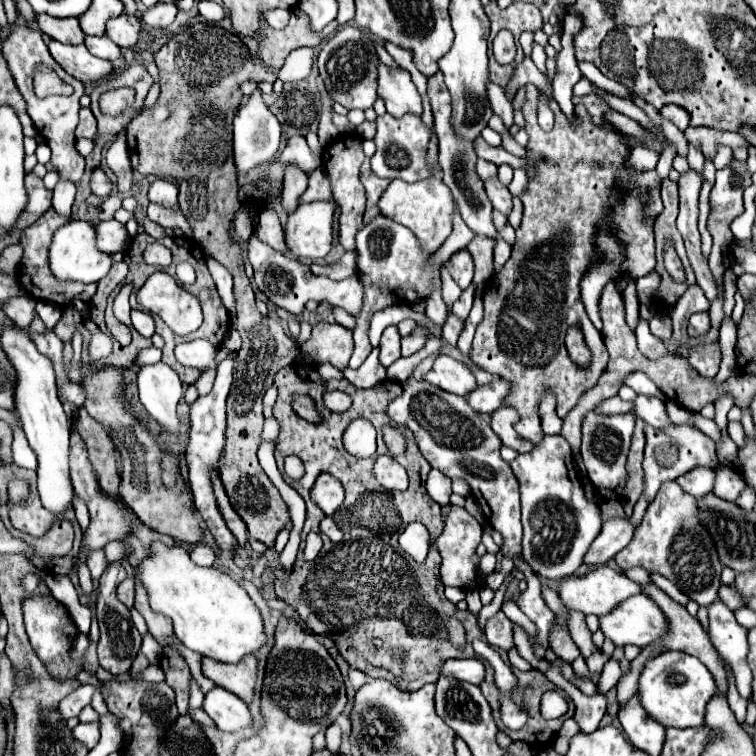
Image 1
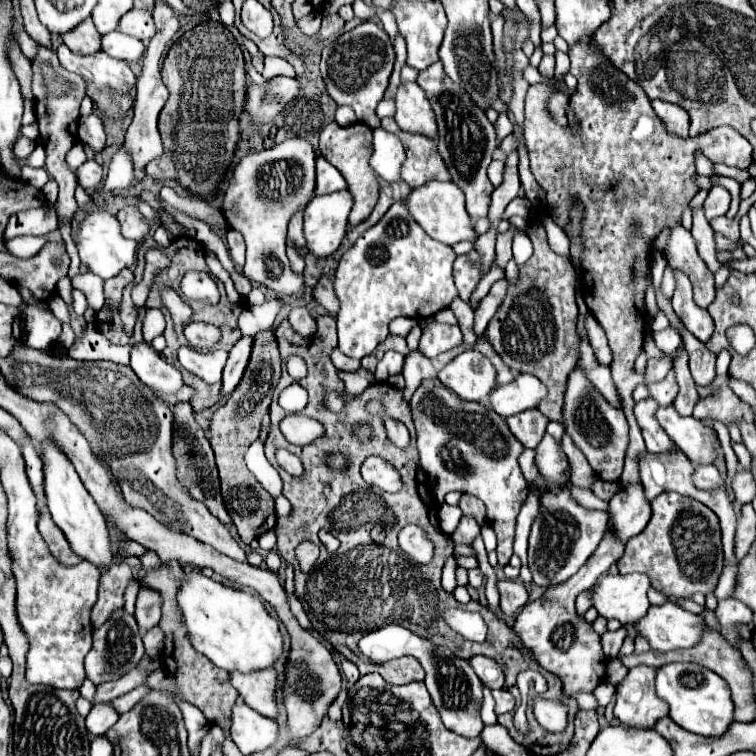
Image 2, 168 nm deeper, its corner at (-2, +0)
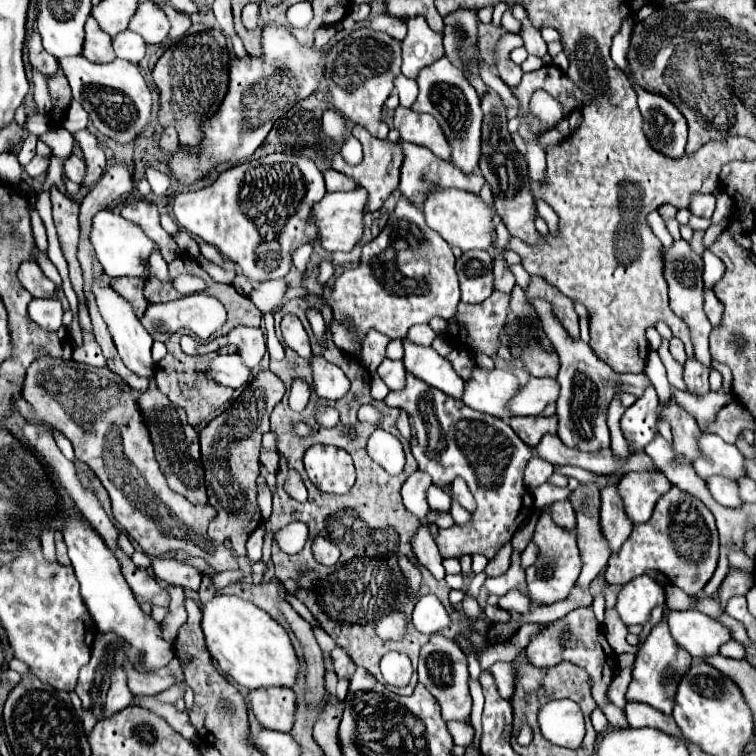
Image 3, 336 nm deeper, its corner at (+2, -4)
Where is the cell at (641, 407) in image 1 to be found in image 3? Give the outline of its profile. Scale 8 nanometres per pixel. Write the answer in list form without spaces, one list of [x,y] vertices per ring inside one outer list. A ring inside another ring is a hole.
[[[702,433],[698,439],[700,457],[694,459],[692,467],[702,477],[708,479],[710,475],[724,475],[728,479],[744,477],[744,455],[736,449],[736,445],[724,443],[722,437],[712,433]]]

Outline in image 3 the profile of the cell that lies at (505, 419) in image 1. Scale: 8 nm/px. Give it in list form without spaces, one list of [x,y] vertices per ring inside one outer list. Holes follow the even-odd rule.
[[[556,415],[552,417],[512,417],[510,419],[510,427],[512,431],[528,445],[528,447],[536,447],[538,441],[544,437],[544,433],[556,433]]]

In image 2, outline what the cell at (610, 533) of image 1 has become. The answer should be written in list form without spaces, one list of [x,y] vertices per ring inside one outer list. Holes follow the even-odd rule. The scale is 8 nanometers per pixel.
[[[630,483],[622,487],[610,499],[610,515],[612,515],[612,531],[620,541],[628,541],[638,535],[646,523],[650,521],[652,509],[650,501],[644,495],[644,487],[640,483]]]

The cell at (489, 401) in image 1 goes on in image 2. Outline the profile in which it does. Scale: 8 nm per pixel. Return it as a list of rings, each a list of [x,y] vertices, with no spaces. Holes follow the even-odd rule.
[[[526,373],[518,375],[508,385],[496,387],[494,393],[488,397],[488,401],[498,415],[510,417],[526,409],[536,409],[538,401],[542,401],[544,397],[546,397],[546,385],[538,377]]]

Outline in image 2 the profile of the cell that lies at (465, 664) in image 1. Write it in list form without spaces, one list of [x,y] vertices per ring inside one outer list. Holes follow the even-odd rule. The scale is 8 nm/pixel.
[[[478,655],[478,657],[470,659],[470,665],[474,667],[476,675],[480,677],[480,681],[486,687],[490,687],[490,689],[502,689],[504,687],[504,671],[494,659]]]

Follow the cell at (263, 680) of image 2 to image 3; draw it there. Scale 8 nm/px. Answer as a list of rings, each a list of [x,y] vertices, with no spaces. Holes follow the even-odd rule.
[[[286,687],[254,689],[248,693],[248,703],[262,727],[284,733],[292,729],[296,707],[296,697],[292,689]]]

